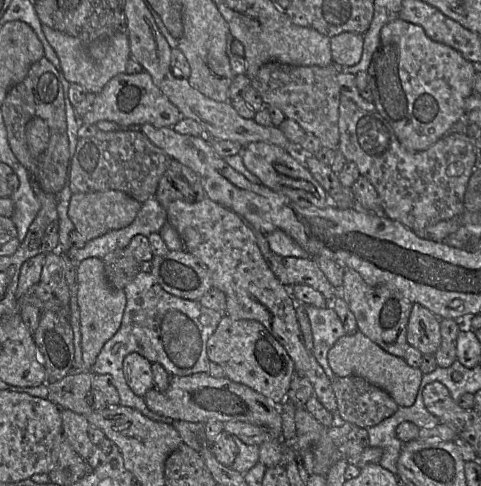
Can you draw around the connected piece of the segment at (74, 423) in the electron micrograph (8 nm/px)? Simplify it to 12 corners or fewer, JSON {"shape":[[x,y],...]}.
{"shape":[[61,409],[64,437],[86,460],[95,445],[86,416]]}

